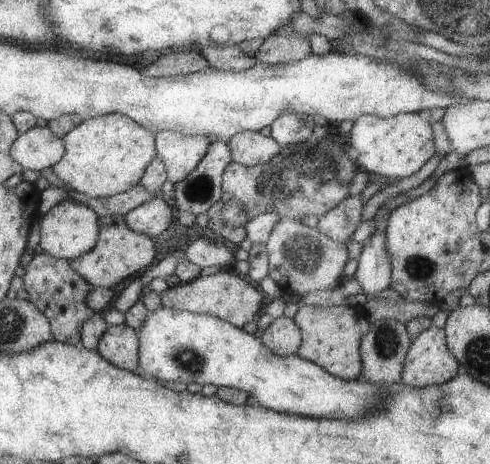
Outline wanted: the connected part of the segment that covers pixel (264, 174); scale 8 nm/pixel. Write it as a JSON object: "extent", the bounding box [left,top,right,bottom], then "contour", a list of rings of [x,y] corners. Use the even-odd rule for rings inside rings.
{"extent":[206,134,356,246],"contour":[[[333,134],[333,138],[319,139],[315,143],[303,141],[282,146],[281,152],[269,162],[260,165],[248,167],[231,161],[223,169],[220,200],[206,212],[207,227],[237,246],[245,238],[244,226],[230,227],[218,216],[222,209],[220,204],[228,199],[237,201],[246,212],[248,219],[263,213],[273,213],[280,215],[280,218],[298,220],[305,218],[305,215],[315,215],[318,218],[347,197],[347,188],[356,173],[355,164],[351,164],[353,155],[347,160],[345,152],[341,150],[341,146],[345,146],[345,143],[341,142],[341,138],[337,138],[337,134]]]}

